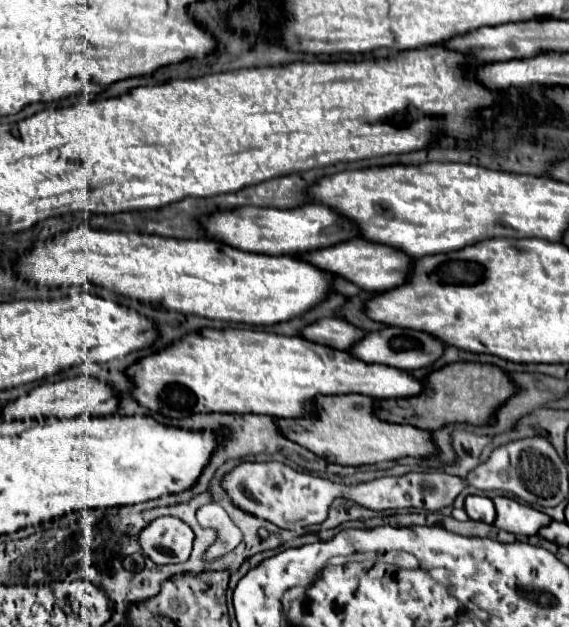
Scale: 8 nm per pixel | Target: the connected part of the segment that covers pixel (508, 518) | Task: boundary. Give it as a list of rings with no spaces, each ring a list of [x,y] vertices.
[[[495,497],[493,503],[497,509],[495,525],[515,535],[537,535],[539,529],[543,529],[553,521],[549,515],[533,507],[525,507],[509,497]]]

